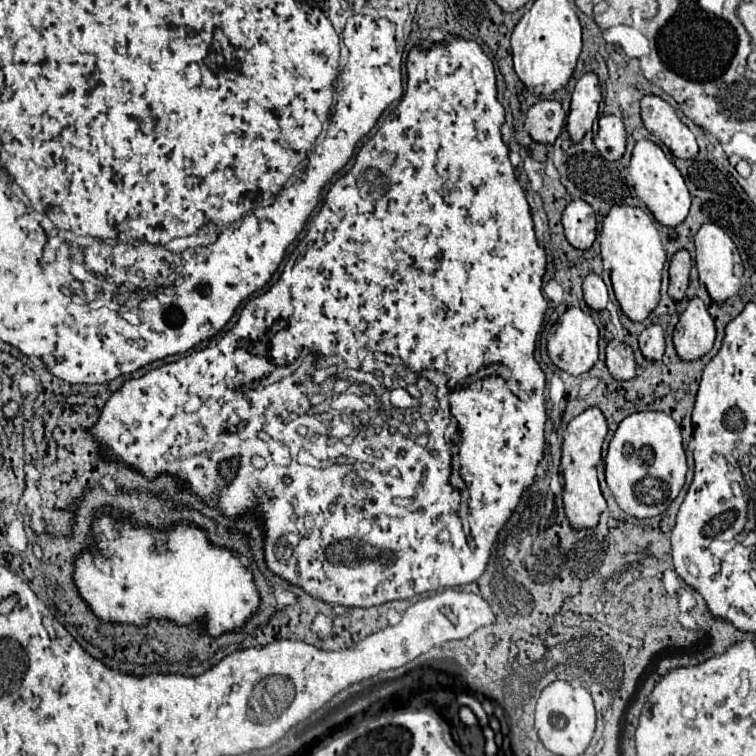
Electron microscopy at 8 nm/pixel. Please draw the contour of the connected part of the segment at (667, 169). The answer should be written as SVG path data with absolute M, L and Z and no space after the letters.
M642 138L642 140L636 142L625 182L636 190L638 198L650 208L650 212L654 214L658 224L662 224L662 226L678 226L688 216L690 192L686 188L686 182L682 178L680 170L674 166L672 160L666 158L666 154L662 152L662 148L656 142L652 142L648 138Z

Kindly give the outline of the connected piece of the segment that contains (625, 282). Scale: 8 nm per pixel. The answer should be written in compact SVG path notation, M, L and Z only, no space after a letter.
M612 206L604 218L600 232L602 258L610 266L610 278L614 294L622 312L634 320L644 320L660 300L660 276L666 264L666 252L660 242L660 234L650 216L638 206Z

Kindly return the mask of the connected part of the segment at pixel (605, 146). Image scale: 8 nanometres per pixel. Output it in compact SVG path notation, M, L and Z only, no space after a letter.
M602 116L598 122L598 132L594 136L594 146L606 160L620 160L626 148L626 132L622 118Z

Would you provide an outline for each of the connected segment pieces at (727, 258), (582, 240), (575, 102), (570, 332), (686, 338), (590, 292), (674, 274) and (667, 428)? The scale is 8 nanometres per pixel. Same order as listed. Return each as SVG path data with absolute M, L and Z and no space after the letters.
M704 224L696 236L696 268L700 272L700 282L708 288L708 294L714 302L724 302L726 298L734 296L741 286L744 273L738 248L730 240L730 236L716 224Z
M572 200L562 214L566 240L578 248L588 250L596 238L596 214L584 200Z
M594 72L584 74L574 88L572 94L572 104L570 104L570 114L568 114L568 134L574 142L580 142L582 136L592 130L592 124L598 114L598 106L602 100L600 92L600 82Z
M568 308L548 334L548 356L560 370L568 374L574 374L574 376L584 374L598 360L598 338L600 338L600 332L592 316L584 314L580 308Z
M692 298L674 328L674 346L682 360L698 360L714 346L714 320L700 298Z
M588 274L584 278L584 300L592 310L604 310L608 302L608 290L598 274Z
M678 250L670 260L670 288L668 294L674 302L680 302L684 298L684 292L688 288L688 276L692 268L692 258L688 250Z
M634 412L618 426L606 454L606 482L618 506L634 518L662 514L684 488L688 472L678 424L664 412Z

